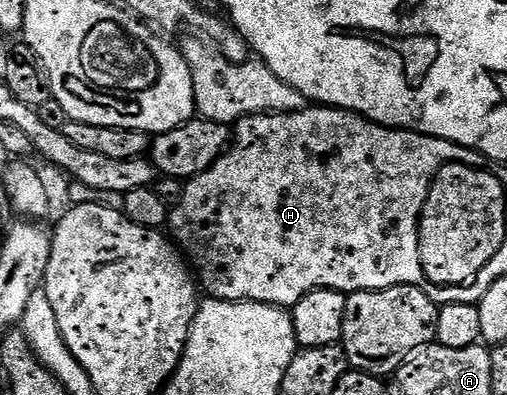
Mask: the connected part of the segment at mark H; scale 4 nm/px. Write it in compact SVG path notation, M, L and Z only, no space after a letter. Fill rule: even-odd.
M314 104L309 108L252 114L248 118L239 118L232 130L232 145L229 149L206 171L189 179L185 183L186 191L183 192L182 199L175 206L173 203L168 214L169 233L188 259L189 265L196 271L201 289L205 293L207 290L211 299L232 303L266 303L270 306L292 308L313 290L337 290L349 296L357 290L383 290L395 286L396 280L392 276L390 266L384 266L384 254L374 254L374 248L376 244L382 244L388 238L388 222L396 222L388 220L390 214L408 214L408 210L424 208L426 193L430 190L430 183L437 170L444 165L444 158L434 154L426 162L424 155L413 150L413 146L427 145L425 134L418 134L414 130L400 130L393 126L381 126L352 110L340 110L323 104Z

